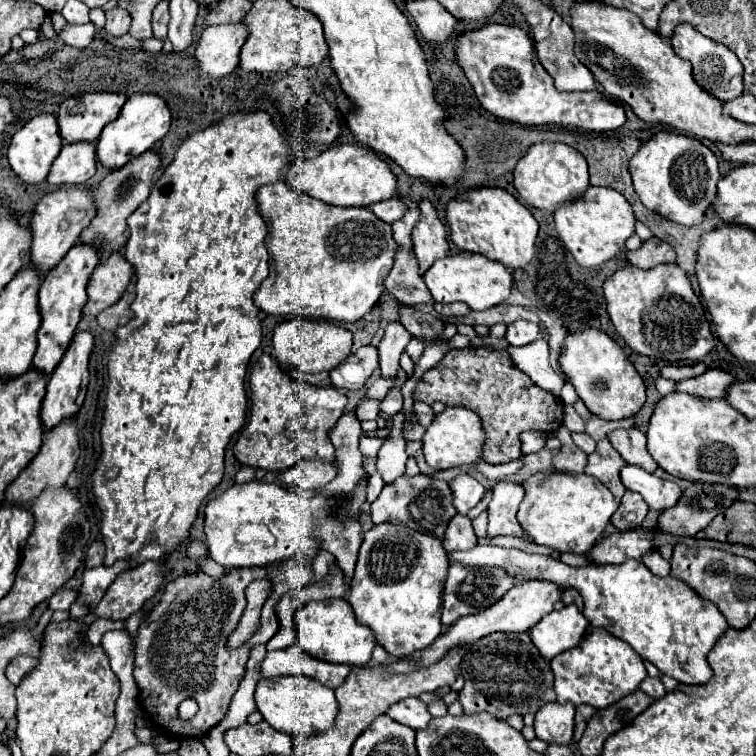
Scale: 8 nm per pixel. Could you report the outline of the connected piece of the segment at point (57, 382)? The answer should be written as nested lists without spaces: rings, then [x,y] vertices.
[[[78,332],[70,344],[70,348],[66,350],[64,358],[60,360],[60,364],[56,366],[56,370],[50,374],[48,378],[48,388],[46,388],[46,396],[42,400],[42,418],[44,420],[44,432],[56,428],[64,418],[74,418],[84,402],[86,396],[86,386],[88,386],[88,358],[90,358],[90,350],[92,350],[94,338],[90,332]]]

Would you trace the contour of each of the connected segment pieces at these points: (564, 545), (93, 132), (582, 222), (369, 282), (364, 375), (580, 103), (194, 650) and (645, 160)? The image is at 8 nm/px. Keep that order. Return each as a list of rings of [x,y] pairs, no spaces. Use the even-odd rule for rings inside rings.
[[[538,472],[524,480],[526,496],[518,510],[518,522],[532,536],[536,544],[548,546],[558,552],[586,554],[596,540],[602,536],[610,516],[616,512],[618,504],[614,496],[600,484],[600,480],[588,474],[566,474]]]
[[[98,92],[82,94],[76,98],[64,100],[56,112],[56,122],[60,124],[60,136],[66,144],[76,142],[96,142],[102,128],[116,120],[126,96],[116,92]],[[76,100],[78,108],[70,110],[70,104]]]
[[[590,186],[580,200],[574,200],[568,206],[560,206],[554,212],[554,224],[560,240],[574,256],[574,260],[584,268],[592,268],[624,250],[624,242],[634,234],[636,218],[620,192],[612,188]]]
[[[286,182],[262,186],[256,192],[256,204],[268,226],[266,248],[270,252],[270,274],[254,292],[254,304],[262,312],[274,316],[356,322],[376,306],[384,292],[384,280],[394,266],[396,242],[392,238],[390,224],[372,216],[366,208],[330,206],[322,200],[314,200],[312,196],[298,194],[296,190],[292,192]]]
[[[364,346],[358,352],[350,354],[340,366],[330,372],[330,382],[334,388],[360,390],[370,374],[376,370],[378,350],[374,346]]]
[[[486,24],[478,30],[460,32],[454,38],[456,62],[470,80],[482,108],[496,118],[522,126],[570,124],[584,130],[616,130],[626,122],[624,108],[604,94],[592,92],[558,92],[552,76],[544,72],[534,54],[534,42],[518,26]]]
[[[284,566],[264,568],[236,568],[226,570],[222,578],[214,580],[204,572],[182,574],[172,580],[160,602],[152,608],[148,618],[138,628],[136,638],[136,668],[134,676],[140,686],[140,706],[150,714],[152,724],[160,726],[172,738],[202,736],[216,726],[228,712],[228,704],[238,690],[246,672],[248,652],[254,644],[266,644],[278,630],[276,602],[290,590]],[[256,578],[272,580],[272,594],[262,608],[258,630],[238,648],[228,648],[228,636],[236,630],[246,608],[246,586]],[[194,698],[200,710],[190,720],[178,718],[182,700]]]
[[[658,132],[654,138],[642,144],[642,148],[630,160],[632,186],[638,192],[640,202],[682,226],[700,224],[706,210],[716,198],[716,184],[720,180],[718,160],[700,140],[672,132]]]

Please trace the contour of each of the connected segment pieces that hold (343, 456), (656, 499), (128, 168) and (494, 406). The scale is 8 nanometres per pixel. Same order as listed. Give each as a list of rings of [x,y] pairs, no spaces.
[[[346,412],[340,416],[340,420],[334,424],[330,432],[330,440],[336,448],[336,466],[338,466],[338,476],[324,486],[332,498],[346,498],[360,476],[364,476],[362,470],[362,454],[358,450],[358,440],[362,436],[360,422],[354,412]]]
[[[626,464],[620,470],[620,478],[622,478],[622,484],[628,490],[638,492],[652,510],[672,508],[672,504],[676,504],[682,494],[678,484],[674,484],[672,480],[662,480],[662,478],[646,472],[640,466]]]
[[[152,150],[144,152],[144,156],[138,156],[136,160],[128,162],[124,168],[110,172],[96,188],[94,188],[94,206],[96,206],[96,216],[92,222],[84,228],[80,234],[78,242],[82,244],[98,244],[100,256],[110,256],[118,252],[126,242],[128,242],[128,224],[126,218],[148,198],[152,178],[160,168],[160,158]]]
[[[462,348],[450,350],[434,368],[426,370],[412,394],[414,402],[442,402],[444,406],[462,406],[482,418],[486,444],[482,460],[488,464],[504,464],[522,456],[520,432],[554,433],[562,426],[562,400],[538,388],[522,370],[516,368],[506,350]]]

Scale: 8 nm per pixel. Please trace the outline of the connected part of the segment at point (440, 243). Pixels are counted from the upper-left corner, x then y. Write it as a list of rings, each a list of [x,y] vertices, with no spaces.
[[[430,200],[420,202],[420,220],[412,230],[412,244],[422,276],[436,258],[444,258],[448,254],[446,230]]]

